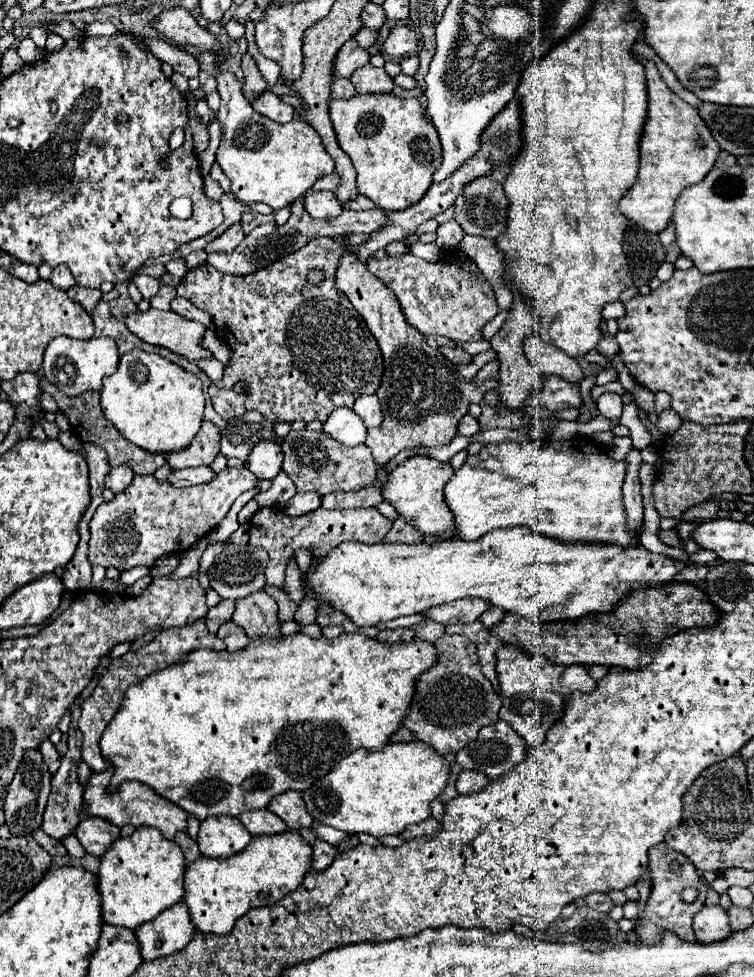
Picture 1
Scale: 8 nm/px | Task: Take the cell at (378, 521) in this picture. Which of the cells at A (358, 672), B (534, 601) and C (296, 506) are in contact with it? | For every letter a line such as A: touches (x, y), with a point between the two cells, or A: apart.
A: apart
B: touches (348, 541)
C: touches (301, 514)

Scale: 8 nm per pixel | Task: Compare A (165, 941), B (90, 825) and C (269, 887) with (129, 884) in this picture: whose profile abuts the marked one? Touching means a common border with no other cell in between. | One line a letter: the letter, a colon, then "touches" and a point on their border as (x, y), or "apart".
A: touches (158, 915)
B: touches (109, 847)
C: touches (184, 882)

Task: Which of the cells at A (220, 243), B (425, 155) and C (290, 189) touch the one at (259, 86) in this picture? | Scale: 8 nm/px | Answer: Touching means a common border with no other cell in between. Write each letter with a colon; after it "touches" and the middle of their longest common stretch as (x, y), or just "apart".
A: apart
B: apart
C: touches (243, 94)

